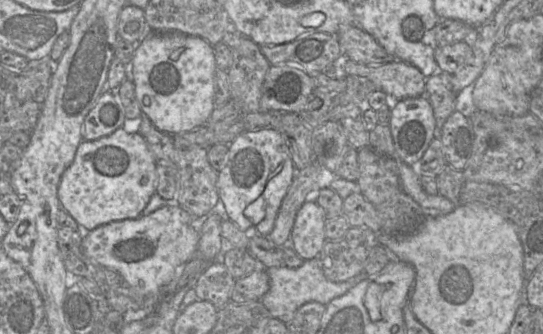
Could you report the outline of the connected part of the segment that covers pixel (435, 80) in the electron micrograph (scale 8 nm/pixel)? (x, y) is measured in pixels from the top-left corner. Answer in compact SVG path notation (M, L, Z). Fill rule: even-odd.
M437 71L425 81L424 96L432 106L435 118L434 137L439 140L445 121L456 107L457 94L453 91L451 76L452 74Z

